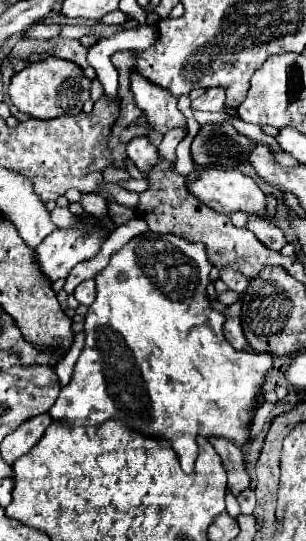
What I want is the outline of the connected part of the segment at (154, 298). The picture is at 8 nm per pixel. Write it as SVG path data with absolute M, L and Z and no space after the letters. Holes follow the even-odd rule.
M149 232L113 254L109 266L95 276L97 298L85 316L85 348L71 382L61 388L49 416L65 426L101 426L107 420L117 420L143 436L167 440L187 474L195 472L197 436L227 438L235 446L251 442L253 414L267 372L273 368L273 356L235 350L225 340L225 316L209 308L205 298L211 268L203 246L175 238L175 234ZM119 274L125 274L125 280L119 280Z

